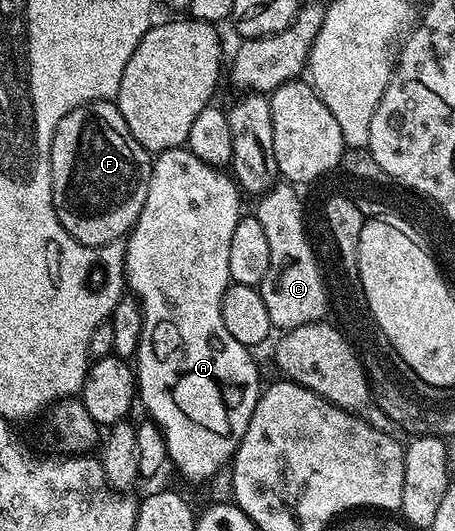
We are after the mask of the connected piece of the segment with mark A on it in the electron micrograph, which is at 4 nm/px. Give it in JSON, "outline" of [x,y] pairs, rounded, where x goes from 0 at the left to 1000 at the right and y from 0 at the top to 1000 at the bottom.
{"outline":[[[409,275],[352,284],[338,294],[319,386],[275,450],[275,533],[314,584],[310,642],[292,689],[301,751],[363,823],[367,863],[411,902],[446,910],[510,870],[530,823],[556,785],[574,719],[554,655],[519,642],[486,597],[486,567],[508,533],[503,461],[530,403],[527,354],[497,320],[442,303]]]}

